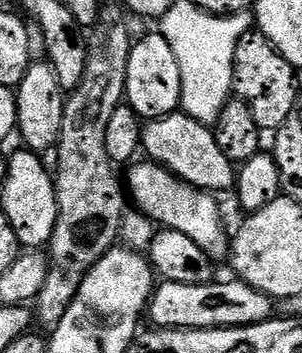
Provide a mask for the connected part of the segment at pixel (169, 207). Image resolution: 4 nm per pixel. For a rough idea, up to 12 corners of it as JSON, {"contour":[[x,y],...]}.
{"contour":[[148,160],[128,167],[140,213],[191,236],[210,258],[228,255],[221,210]]}

